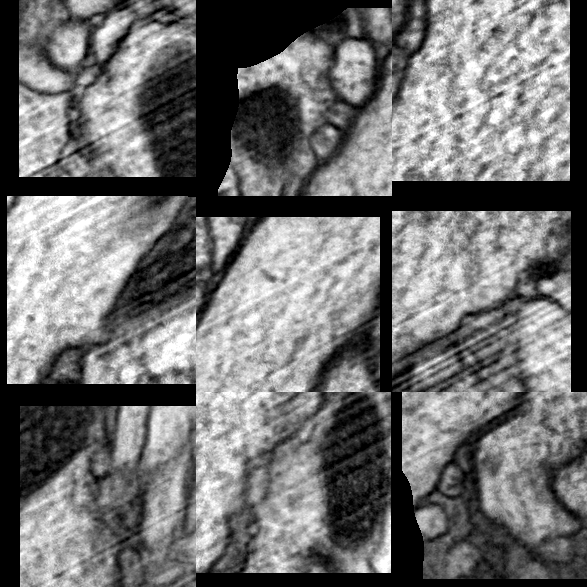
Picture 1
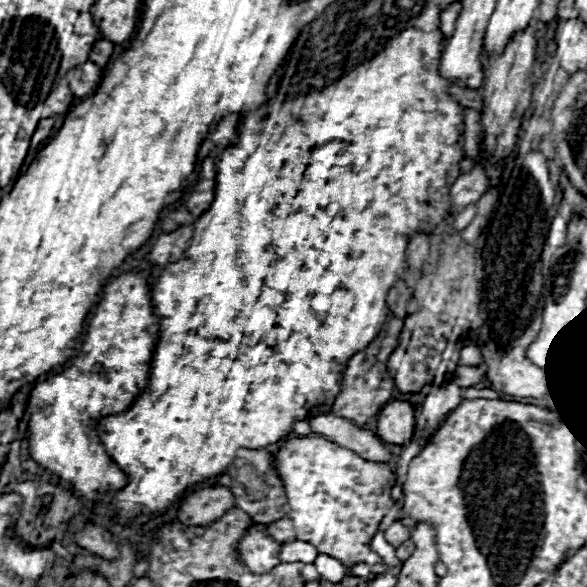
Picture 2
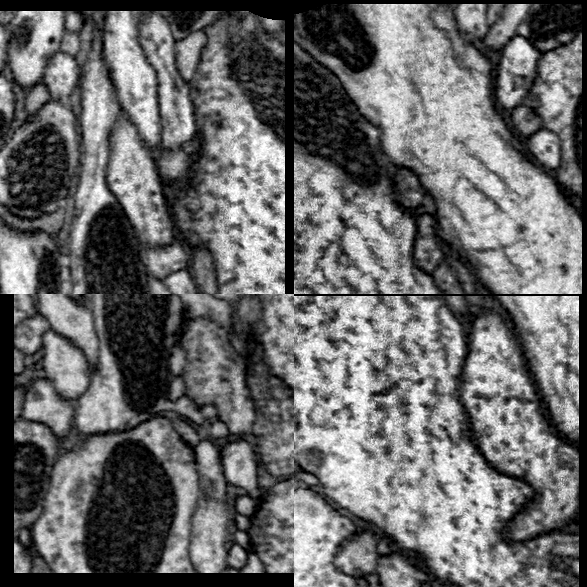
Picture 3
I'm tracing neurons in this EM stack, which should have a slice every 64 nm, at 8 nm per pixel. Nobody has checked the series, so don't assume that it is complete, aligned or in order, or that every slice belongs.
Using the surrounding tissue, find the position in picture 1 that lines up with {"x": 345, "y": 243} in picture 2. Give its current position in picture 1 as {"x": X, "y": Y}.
{"x": 558, "y": 75}

